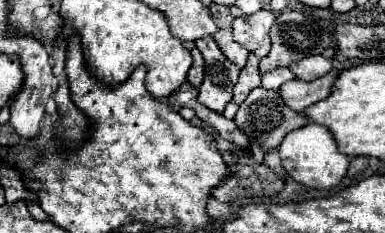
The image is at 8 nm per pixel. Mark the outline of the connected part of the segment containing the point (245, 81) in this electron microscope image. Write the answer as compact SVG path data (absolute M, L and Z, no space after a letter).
M254 54L248 56L248 62L246 62L246 66L242 68L240 78L238 78L236 86L234 86L234 98L232 98L234 104L242 104L242 102L246 100L246 96L250 94L250 90L260 86L260 70L258 70L258 62L260 62L260 60L258 60Z

